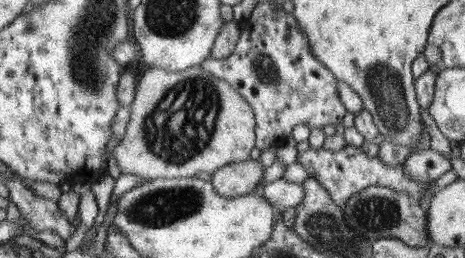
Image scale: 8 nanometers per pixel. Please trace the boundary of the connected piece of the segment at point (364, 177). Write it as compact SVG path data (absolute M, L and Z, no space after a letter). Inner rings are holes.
M348 145L342 148L342 150L338 150L338 152L324 150L323 147L320 149L310 148L306 152L298 154L297 162L306 168L312 175L311 178L317 181L319 186L322 186L322 189L326 190L335 205L340 206L340 208L348 201L348 198L366 189L368 186L382 186L395 191L404 191L414 199L419 199L421 192L430 192L426 188L432 184L413 182L403 174L402 166L391 168L384 165L377 156L368 158L366 154L362 153L360 147Z

